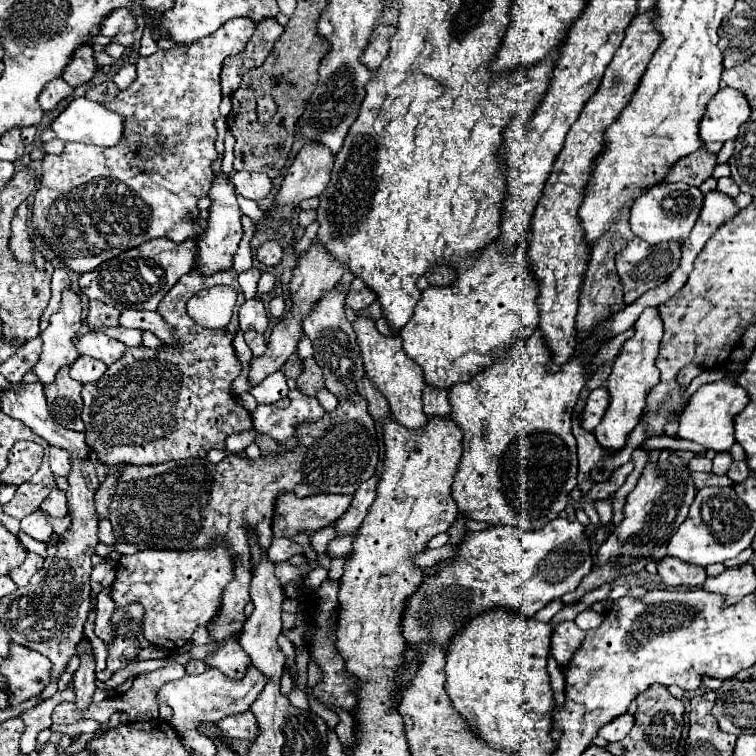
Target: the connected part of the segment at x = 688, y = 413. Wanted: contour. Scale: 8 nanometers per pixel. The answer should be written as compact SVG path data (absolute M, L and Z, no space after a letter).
M731 377L701 385L697 393L691 397L687 403L681 421L679 421L679 437L695 441L699 445L705 445L705 449L715 449L715 451L729 451L731 445L735 443L733 435L733 419L745 409L749 403L747 391Z

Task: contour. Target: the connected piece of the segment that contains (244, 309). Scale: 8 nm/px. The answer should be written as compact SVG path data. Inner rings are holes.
M247 299L247 303L241 305L239 309L239 325L243 331L249 331L249 329L255 329L259 333L263 333L269 325L269 319L267 319L267 313L265 313L265 307L259 299Z

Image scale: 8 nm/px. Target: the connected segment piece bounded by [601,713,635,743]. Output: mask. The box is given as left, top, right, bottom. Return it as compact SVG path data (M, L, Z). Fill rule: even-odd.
M629 713L613 719L611 723L607 723L607 725L601 729L601 731L603 731L603 739L609 741L609 743L621 741L621 739L631 731L633 723L635 723L635 719L633 719L633 715L629 715Z

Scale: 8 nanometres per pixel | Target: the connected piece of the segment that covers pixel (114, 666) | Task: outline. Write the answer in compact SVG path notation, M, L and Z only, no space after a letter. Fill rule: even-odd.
M131 603L129 607L115 607L113 611L115 637L113 643L107 645L107 669L113 673L127 665L141 649L137 641L137 631L141 629L141 623L137 619L143 619L143 609L137 603Z

